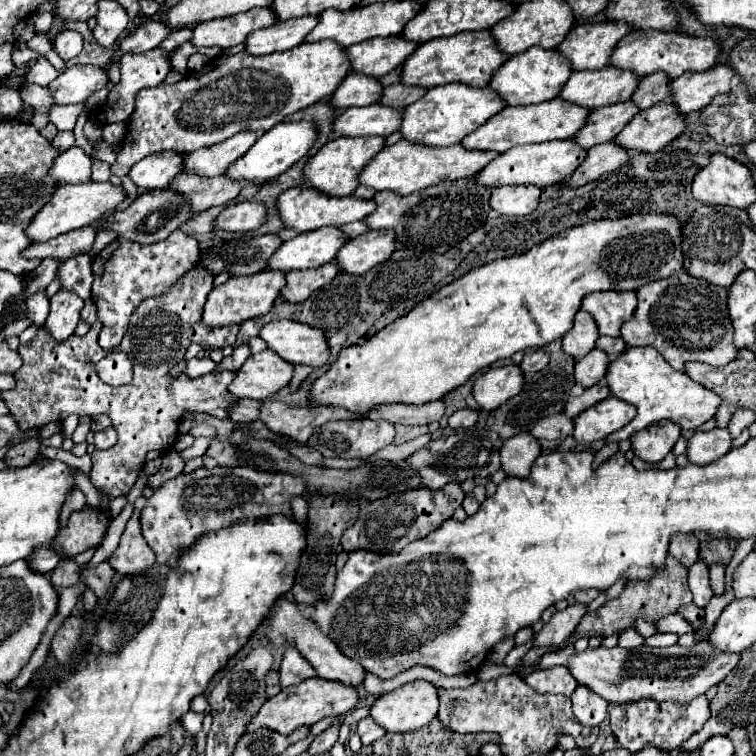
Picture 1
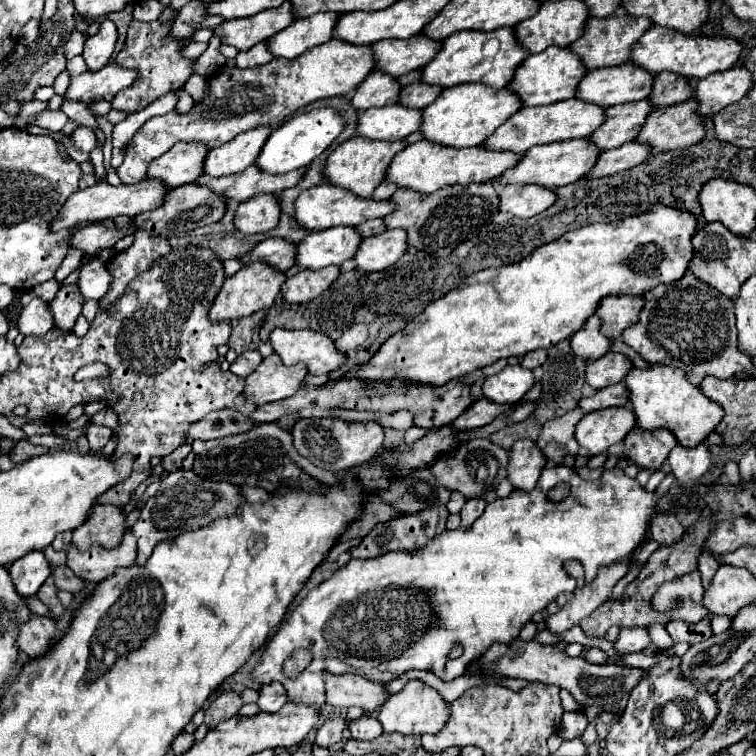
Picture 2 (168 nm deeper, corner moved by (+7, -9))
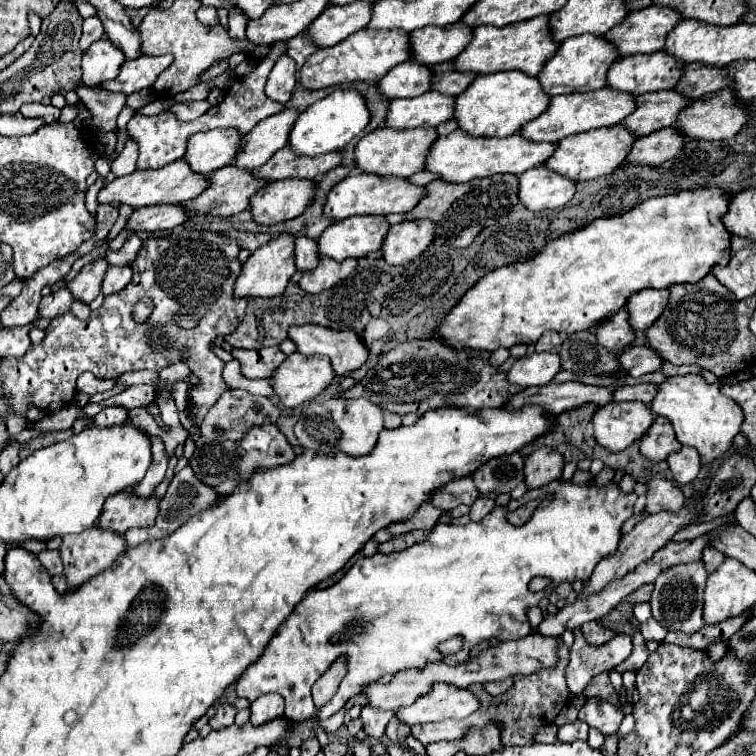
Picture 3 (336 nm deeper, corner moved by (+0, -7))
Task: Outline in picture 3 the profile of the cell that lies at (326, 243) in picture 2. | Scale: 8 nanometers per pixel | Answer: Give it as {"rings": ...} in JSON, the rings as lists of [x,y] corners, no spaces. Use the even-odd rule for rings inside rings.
{"rings":[[[348,217],[342,221],[334,221],[318,239],[318,253],[320,257],[330,257],[334,261],[344,261],[344,259],[358,259],[370,251],[378,251],[384,237],[388,233],[388,223],[384,217]]]}

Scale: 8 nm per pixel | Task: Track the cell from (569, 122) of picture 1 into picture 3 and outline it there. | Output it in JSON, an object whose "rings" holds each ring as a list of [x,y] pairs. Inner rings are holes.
{"rings":[[[604,87],[600,91],[588,91],[588,93],[558,95],[558,97],[550,99],[548,109],[540,117],[522,125],[522,129],[518,133],[528,141],[558,143],[560,139],[574,135],[574,133],[618,125],[628,113],[632,113],[632,109],[634,109],[634,97],[628,93],[620,93],[616,89],[610,89],[610,87]]]}

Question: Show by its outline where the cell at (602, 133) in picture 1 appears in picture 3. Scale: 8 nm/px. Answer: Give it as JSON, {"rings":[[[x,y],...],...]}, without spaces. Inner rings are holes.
{"rings":[[[672,89],[644,93],[636,97],[636,109],[622,121],[622,125],[636,137],[644,137],[652,131],[672,127],[678,119],[680,109],[684,109],[686,105],[688,101],[684,101],[680,93]]]}

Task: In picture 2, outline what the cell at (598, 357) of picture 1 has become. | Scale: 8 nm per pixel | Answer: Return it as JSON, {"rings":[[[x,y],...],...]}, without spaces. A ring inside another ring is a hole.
{"rings":[[[609,351],[607,355],[603,355],[601,359],[593,361],[587,365],[587,383],[595,389],[603,389],[607,385],[615,385],[619,381],[625,379],[625,375],[633,369],[631,361],[621,355],[621,353],[613,353]]]}

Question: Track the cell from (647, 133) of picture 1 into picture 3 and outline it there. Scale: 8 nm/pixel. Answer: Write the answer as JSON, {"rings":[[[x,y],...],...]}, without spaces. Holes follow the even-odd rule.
{"rings":[[[720,89],[716,93],[708,93],[702,99],[690,101],[678,115],[678,131],[690,139],[706,139],[706,141],[724,141],[732,139],[742,125],[746,123],[746,113],[738,101],[732,101],[732,89]]]}

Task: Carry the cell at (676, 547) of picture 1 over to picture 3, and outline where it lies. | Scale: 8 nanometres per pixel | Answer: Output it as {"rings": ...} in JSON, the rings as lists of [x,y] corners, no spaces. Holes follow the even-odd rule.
{"rings":[[[652,475],[648,483],[648,503],[646,511],[656,513],[656,511],[670,511],[678,513],[684,507],[686,499],[682,491],[668,481],[664,475]]]}

